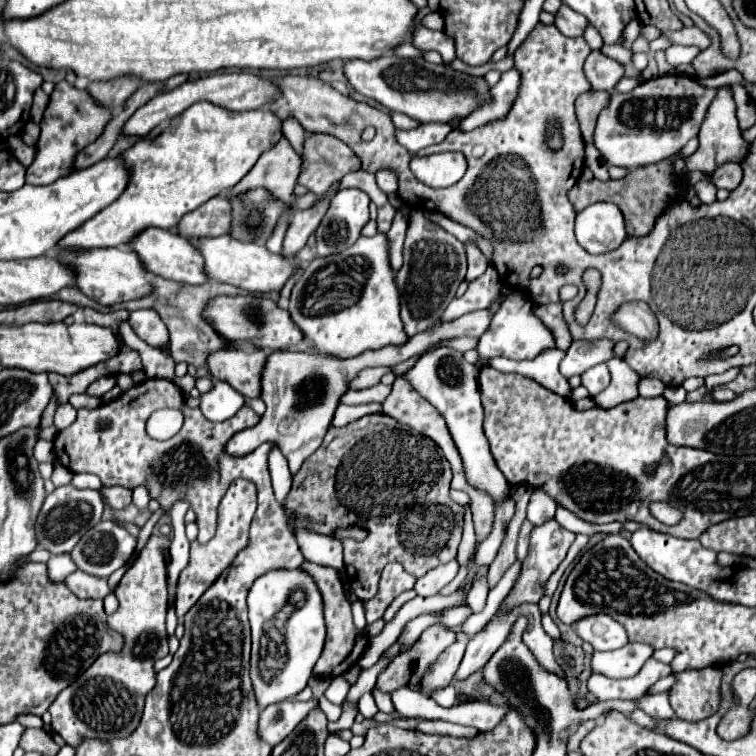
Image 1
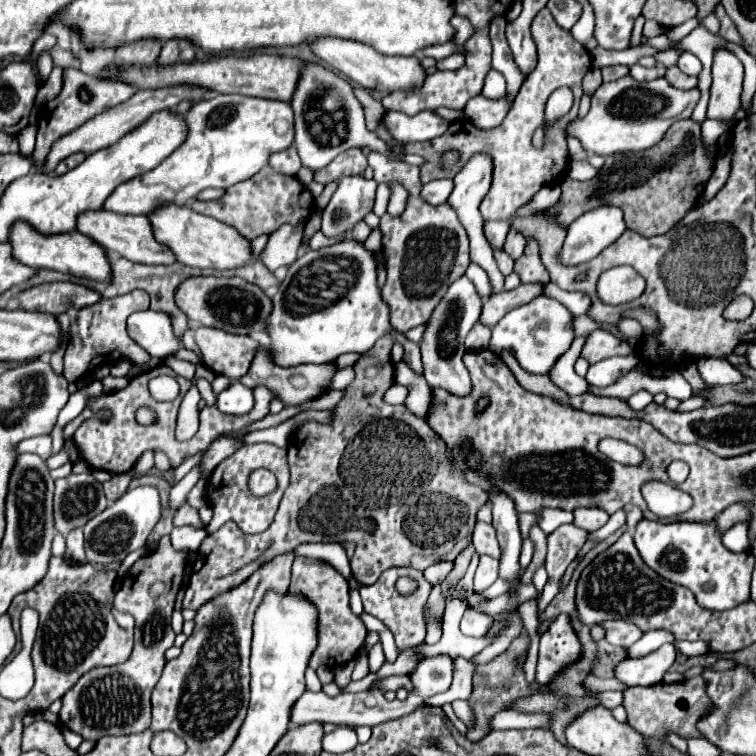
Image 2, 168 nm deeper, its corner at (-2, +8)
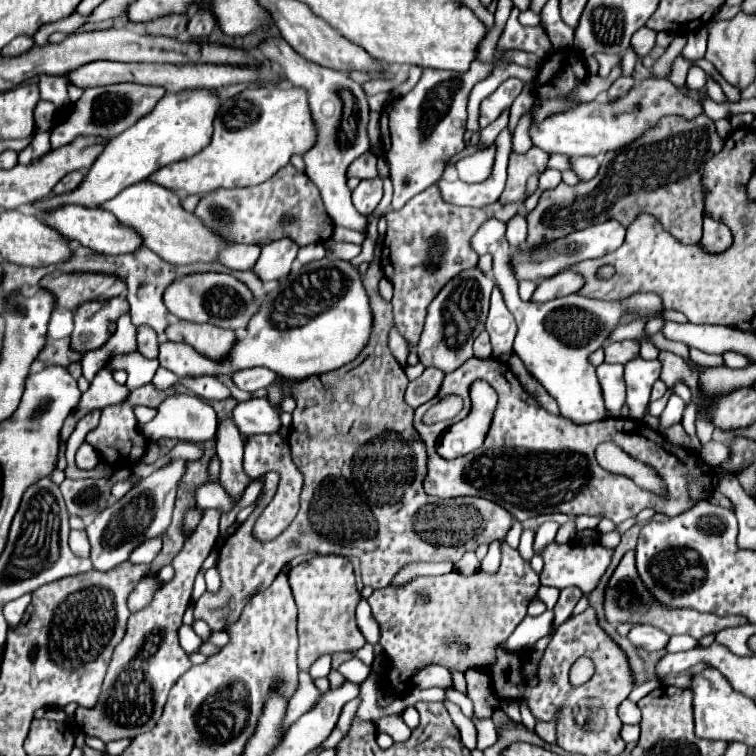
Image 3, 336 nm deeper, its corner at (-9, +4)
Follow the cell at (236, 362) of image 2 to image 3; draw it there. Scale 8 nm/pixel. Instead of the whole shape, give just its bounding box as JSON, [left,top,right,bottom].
[165,320,235,360]

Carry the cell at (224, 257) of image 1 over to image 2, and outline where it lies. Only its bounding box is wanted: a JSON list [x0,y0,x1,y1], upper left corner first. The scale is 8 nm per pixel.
[148,204,260,270]

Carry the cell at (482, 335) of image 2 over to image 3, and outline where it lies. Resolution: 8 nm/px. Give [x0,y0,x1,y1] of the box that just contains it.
[473,332,491,358]

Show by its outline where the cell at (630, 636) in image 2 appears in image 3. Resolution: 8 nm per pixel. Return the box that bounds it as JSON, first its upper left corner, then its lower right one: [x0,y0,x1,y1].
[629,624,669,652]

